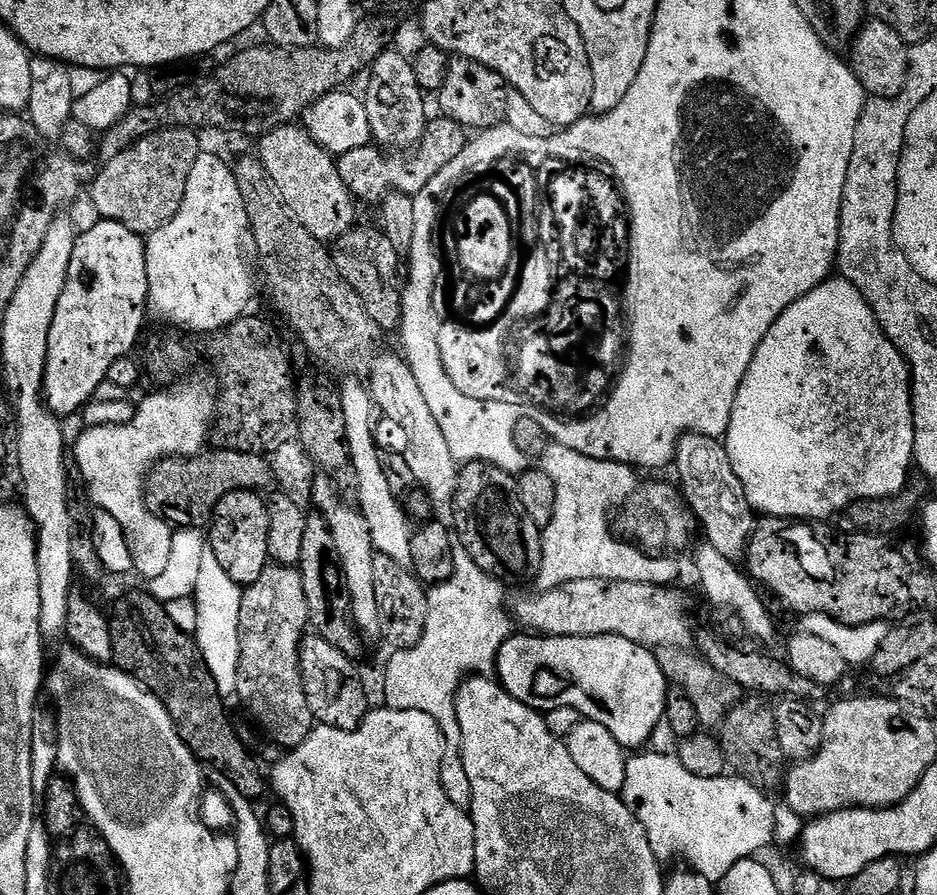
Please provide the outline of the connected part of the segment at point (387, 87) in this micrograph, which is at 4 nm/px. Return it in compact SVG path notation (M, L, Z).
M385 50L372 63L367 73L368 96L363 97L366 118L370 118L372 139L381 149L400 150L396 148L415 149L428 128L430 113L424 105L425 93L420 91L418 78L414 78L411 59L400 52Z

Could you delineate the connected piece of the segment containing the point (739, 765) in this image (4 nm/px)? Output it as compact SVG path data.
M752 694L740 701L718 729L724 763L735 775L748 780L761 790L779 789L786 775L786 761L782 746L778 746L778 726L775 711L767 699Z

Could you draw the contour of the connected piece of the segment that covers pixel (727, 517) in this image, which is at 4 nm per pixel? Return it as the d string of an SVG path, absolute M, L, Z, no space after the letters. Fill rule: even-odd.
M693 432L681 436L676 441L675 468L680 479L678 491L695 523L704 527L703 539L714 546L718 554L735 561L739 552L741 555L748 547L754 527L754 513L742 490L742 482L738 482L738 474L734 474L734 466L730 466L728 451L723 443Z

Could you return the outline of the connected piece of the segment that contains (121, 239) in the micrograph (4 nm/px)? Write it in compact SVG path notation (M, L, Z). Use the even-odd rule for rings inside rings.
M95 221L76 238L74 254L70 257L70 274L66 274L66 286L62 298L58 298L58 310L54 310L54 322L48 335L46 370L44 371L44 398L49 412L57 418L72 416L95 397L101 383L107 381L110 366L118 358L129 355L140 340L144 328L144 315L149 315L148 275L146 274L146 240L134 230L122 226L122 222Z

